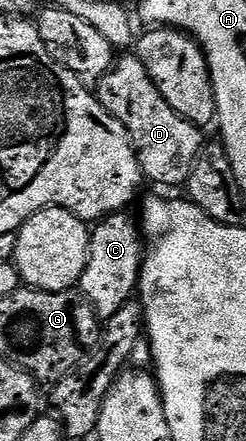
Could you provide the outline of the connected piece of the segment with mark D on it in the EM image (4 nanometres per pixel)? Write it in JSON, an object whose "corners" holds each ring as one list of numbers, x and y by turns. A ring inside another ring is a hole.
{"corners":[[127,53,124,59,123,56,116,58,111,70,98,80,97,98,105,110,113,117,117,117,117,121,121,121,121,125,125,125,131,138,131,144,134,145,139,158,144,180,151,182,152,179,153,182,160,183,163,187,182,188,186,184,189,173,193,173,193,165,197,161,197,157,203,152,204,132,185,117,181,117,181,113,177,113,177,109,173,109,169,105,169,101,165,101,165,97,161,97,157,85,153,85,153,81,149,77,145,65,141,65,141,61,134,53]]}

